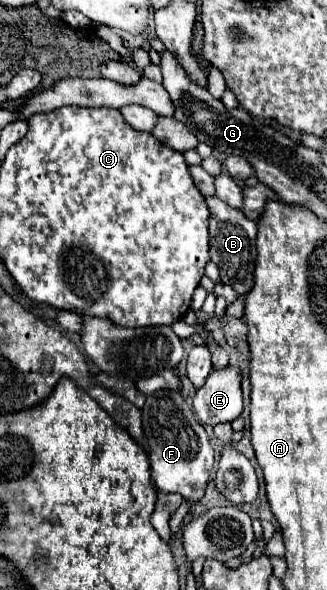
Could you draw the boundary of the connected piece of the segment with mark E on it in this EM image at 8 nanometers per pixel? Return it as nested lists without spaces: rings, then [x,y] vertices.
[[[227,366],[225,370],[211,372],[207,382],[197,390],[193,408],[201,424],[233,422],[243,410],[241,374]]]

